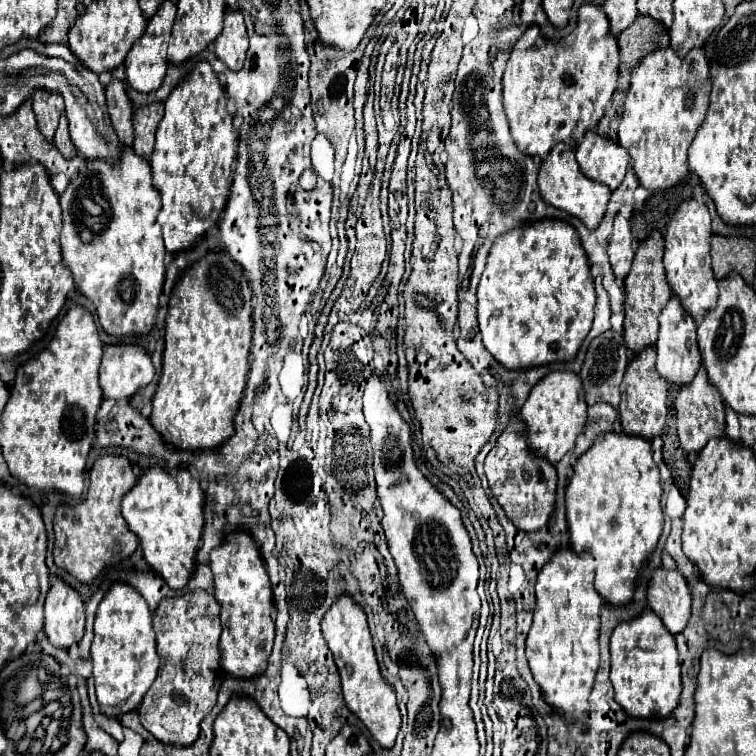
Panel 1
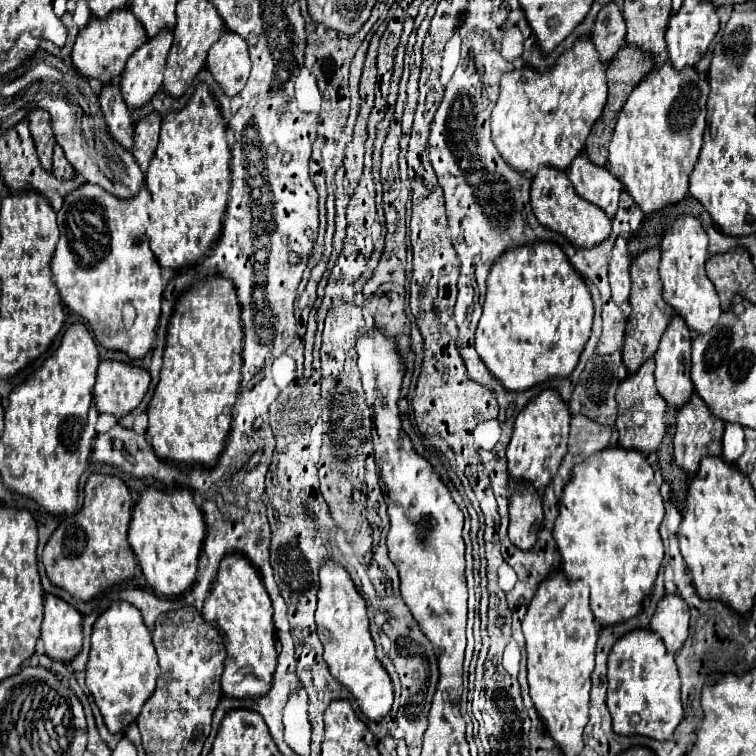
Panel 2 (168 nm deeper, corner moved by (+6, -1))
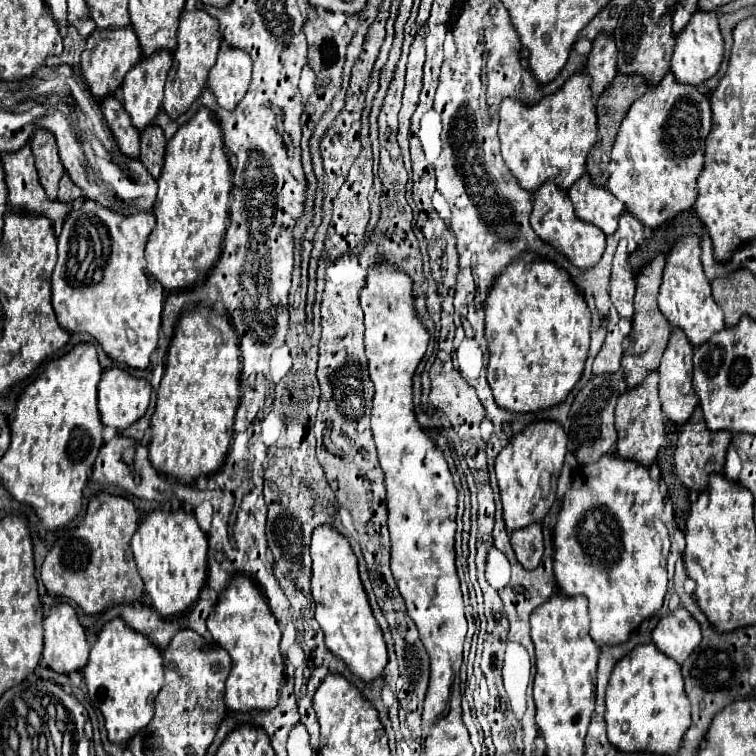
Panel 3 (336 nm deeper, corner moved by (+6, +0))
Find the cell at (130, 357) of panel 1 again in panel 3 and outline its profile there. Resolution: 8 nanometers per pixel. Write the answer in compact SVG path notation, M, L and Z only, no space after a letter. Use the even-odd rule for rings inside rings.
M120 368L102 374L98 386L98 412L104 426L124 430L138 422L150 404L152 386Z

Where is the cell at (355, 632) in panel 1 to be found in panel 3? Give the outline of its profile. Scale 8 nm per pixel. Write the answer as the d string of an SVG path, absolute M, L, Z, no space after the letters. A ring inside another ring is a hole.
M322 524L312 532L312 596L316 600L316 620L326 636L326 646L334 656L344 660L348 668L364 682L372 682L382 676L388 654L382 636L382 628L372 614L368 594L364 592L358 576L356 556L348 538L336 528Z

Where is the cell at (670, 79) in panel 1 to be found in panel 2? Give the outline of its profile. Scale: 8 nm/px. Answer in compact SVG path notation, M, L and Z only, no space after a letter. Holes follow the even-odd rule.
M664 63L660 69L650 71L642 83L638 83L628 101L624 103L618 123L610 141L608 169L616 179L630 191L632 199L644 213L652 213L662 209L668 203L678 203L688 195L688 175L694 169L702 147L702 135L706 129L706 101L708 101L708 81L692 67L684 67L684 71L676 71L670 63Z

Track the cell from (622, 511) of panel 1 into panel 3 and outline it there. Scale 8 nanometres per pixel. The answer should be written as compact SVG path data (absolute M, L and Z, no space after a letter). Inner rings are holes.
M606 454L598 462L584 466L564 496L554 528L554 576L564 596L584 596L588 600L590 636L600 646L626 642L642 620L652 618L662 608L668 590L666 558L670 550L668 530L660 520L662 508L664 498L658 484L650 480L648 468L632 460L616 458L614 454Z

